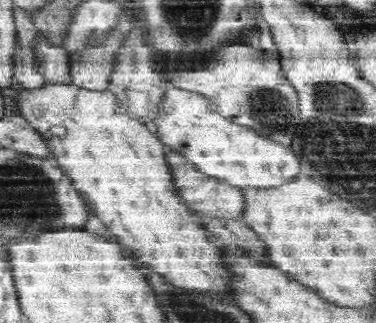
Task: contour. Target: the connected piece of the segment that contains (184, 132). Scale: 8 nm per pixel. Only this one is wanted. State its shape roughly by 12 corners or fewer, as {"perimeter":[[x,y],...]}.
{"perimeter":[[173,87],[155,133],[206,175],[268,189],[301,175],[290,145]]}

